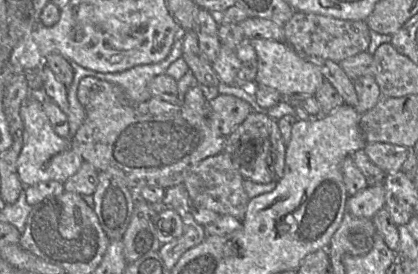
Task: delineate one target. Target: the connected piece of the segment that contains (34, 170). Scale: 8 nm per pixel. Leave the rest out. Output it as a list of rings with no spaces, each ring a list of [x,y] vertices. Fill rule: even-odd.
[[[28,97],[20,107],[24,124],[24,145],[17,159],[17,173],[22,184],[33,186],[40,182],[55,180],[65,183],[84,163],[76,152],[70,138],[58,136],[45,114],[40,97]]]

